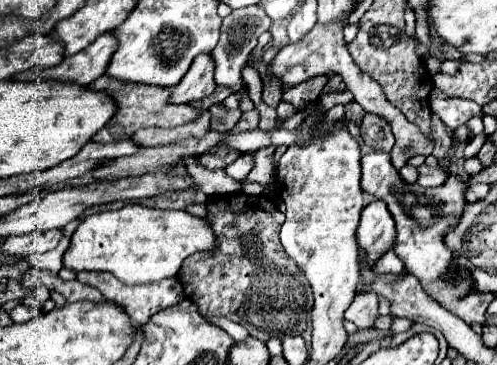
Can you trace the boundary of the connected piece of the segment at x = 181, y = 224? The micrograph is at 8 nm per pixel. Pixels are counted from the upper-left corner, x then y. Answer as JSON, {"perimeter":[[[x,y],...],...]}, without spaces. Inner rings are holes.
{"perimeter":[[[131,203],[117,211],[103,211],[85,217],[75,229],[71,245],[63,255],[63,267],[73,271],[109,271],[127,285],[139,285],[175,277],[189,255],[211,253],[215,249],[217,237],[211,225],[207,225],[207,219],[195,217],[187,211]]]}

